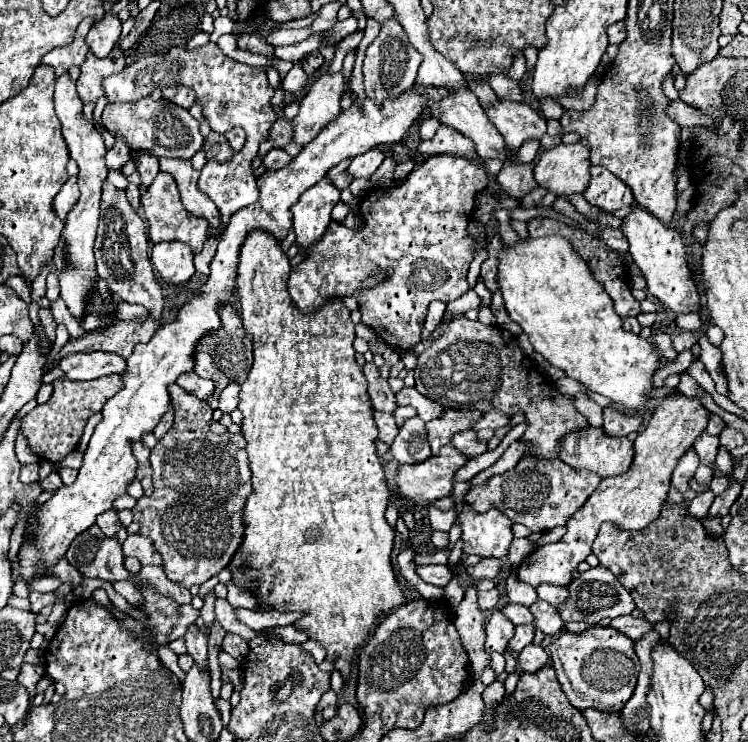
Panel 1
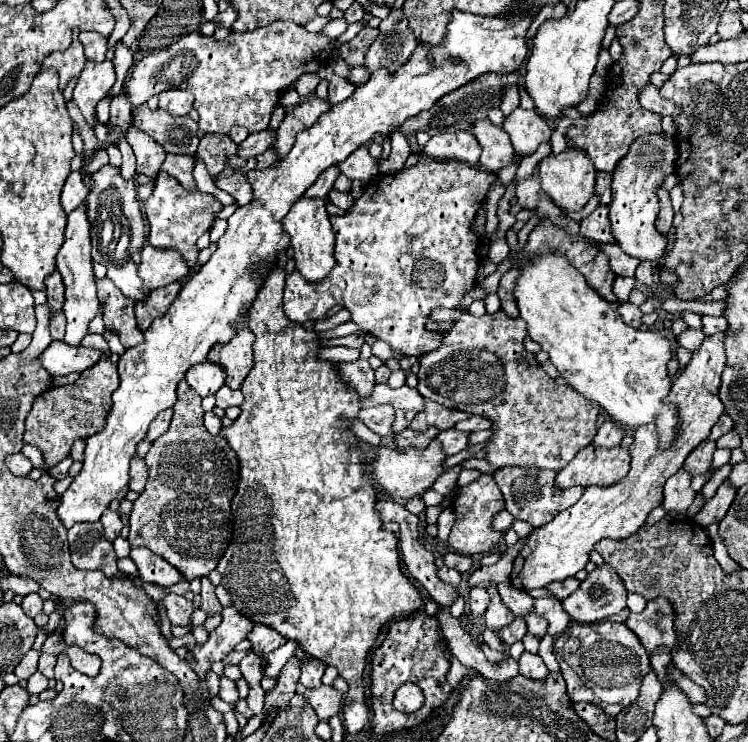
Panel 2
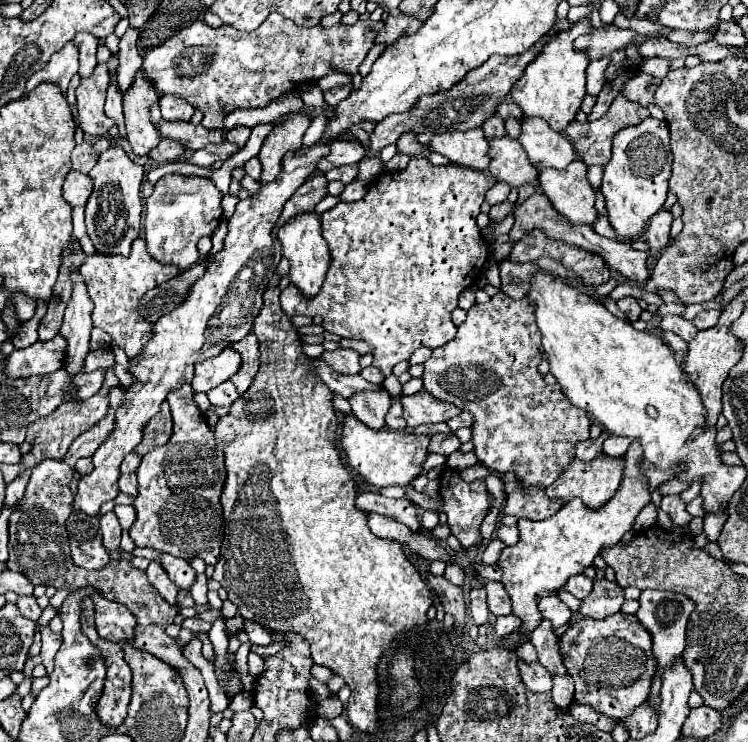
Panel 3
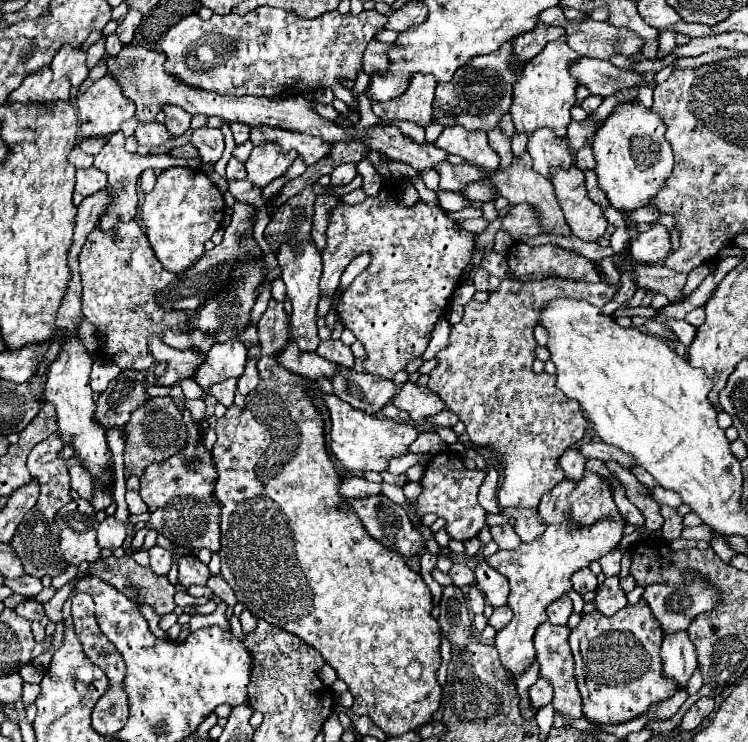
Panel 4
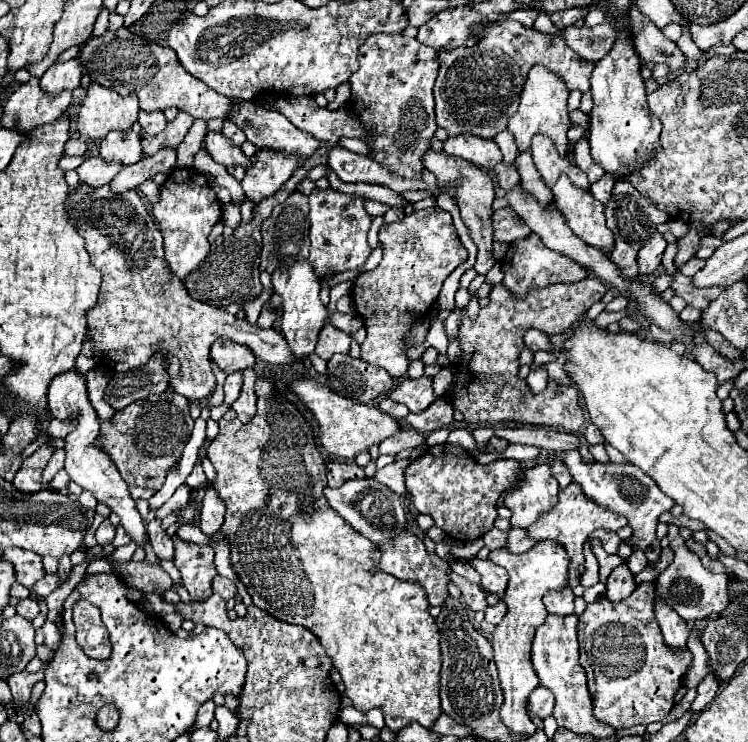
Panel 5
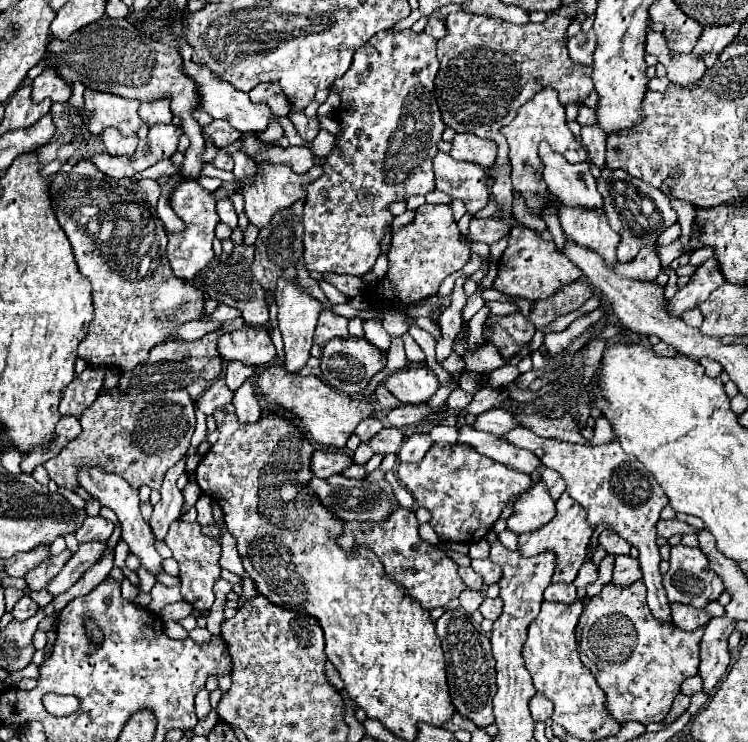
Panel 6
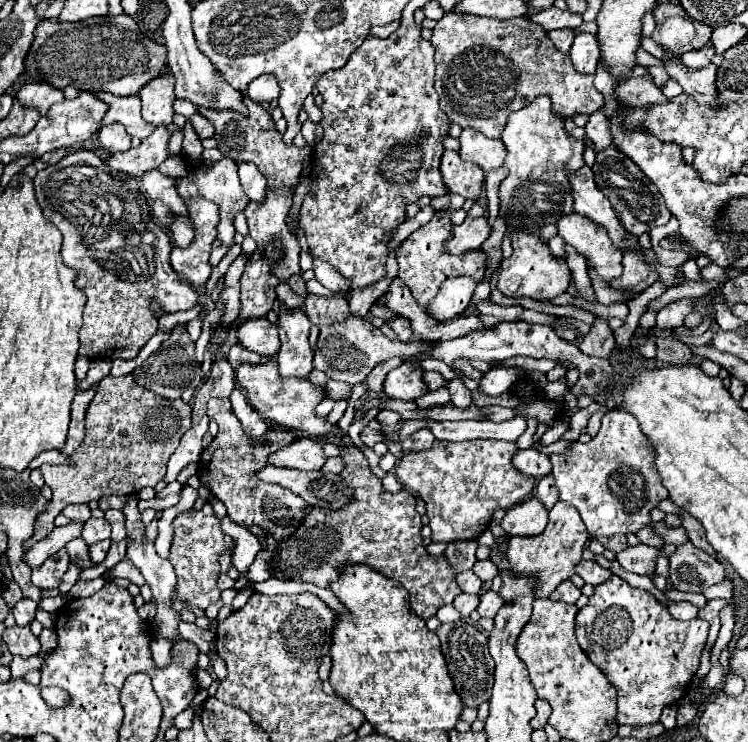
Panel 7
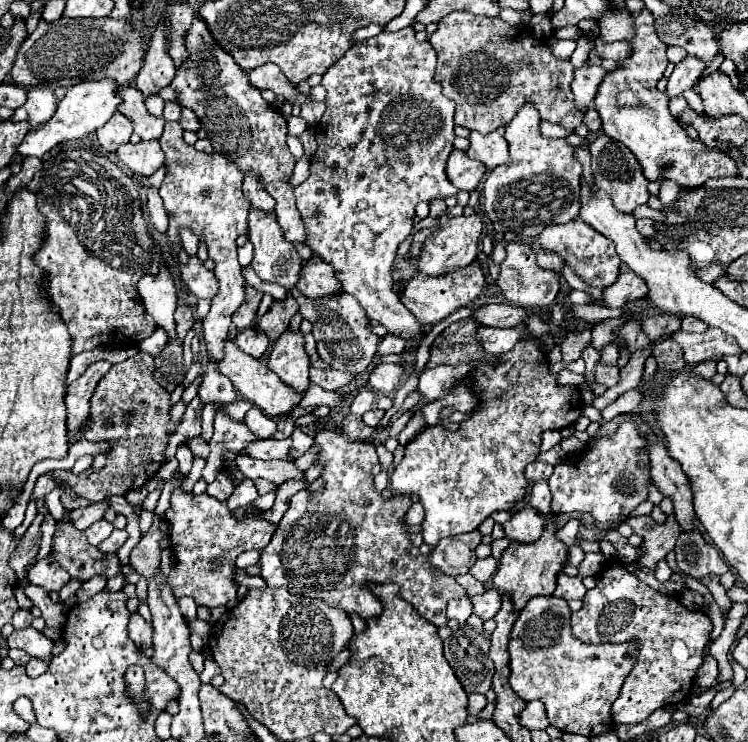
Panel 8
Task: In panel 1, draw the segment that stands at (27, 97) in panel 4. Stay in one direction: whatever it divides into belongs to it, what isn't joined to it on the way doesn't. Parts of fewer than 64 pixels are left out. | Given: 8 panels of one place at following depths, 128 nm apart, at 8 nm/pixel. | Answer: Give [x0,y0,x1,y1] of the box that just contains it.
[42,18,94,76]

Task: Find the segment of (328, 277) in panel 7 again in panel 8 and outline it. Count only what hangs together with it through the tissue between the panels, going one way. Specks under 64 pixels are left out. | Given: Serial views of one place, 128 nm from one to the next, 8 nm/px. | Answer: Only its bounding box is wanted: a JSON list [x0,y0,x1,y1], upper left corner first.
[170,16,306,244]

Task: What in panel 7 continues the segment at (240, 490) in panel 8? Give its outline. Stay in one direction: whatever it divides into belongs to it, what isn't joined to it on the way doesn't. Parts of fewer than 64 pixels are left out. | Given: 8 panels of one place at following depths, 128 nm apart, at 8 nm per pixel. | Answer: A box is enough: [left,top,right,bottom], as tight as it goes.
[221,514,260,574]

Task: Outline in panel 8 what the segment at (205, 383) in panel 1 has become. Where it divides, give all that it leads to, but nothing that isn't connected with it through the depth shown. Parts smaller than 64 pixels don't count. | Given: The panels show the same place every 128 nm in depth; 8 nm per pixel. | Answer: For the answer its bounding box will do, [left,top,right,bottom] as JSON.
[254,296,298,344]

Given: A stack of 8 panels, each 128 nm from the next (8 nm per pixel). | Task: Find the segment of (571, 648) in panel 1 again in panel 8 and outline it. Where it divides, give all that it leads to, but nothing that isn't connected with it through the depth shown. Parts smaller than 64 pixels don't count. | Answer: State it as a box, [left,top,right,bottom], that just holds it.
[572,564,712,724]

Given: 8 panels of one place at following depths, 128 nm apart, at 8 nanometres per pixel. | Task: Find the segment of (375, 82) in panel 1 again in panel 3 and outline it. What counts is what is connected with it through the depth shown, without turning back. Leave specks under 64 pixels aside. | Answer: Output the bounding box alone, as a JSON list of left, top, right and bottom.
[376,14,422,46]

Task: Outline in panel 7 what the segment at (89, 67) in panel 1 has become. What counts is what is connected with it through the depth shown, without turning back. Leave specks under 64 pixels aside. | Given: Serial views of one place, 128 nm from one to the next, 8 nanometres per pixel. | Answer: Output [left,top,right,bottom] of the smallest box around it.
[96,92,154,140]

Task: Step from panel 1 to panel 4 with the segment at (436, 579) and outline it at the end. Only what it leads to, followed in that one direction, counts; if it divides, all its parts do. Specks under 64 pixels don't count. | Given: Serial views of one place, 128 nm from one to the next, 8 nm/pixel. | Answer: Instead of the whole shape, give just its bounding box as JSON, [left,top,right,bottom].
[448,564,476,586]

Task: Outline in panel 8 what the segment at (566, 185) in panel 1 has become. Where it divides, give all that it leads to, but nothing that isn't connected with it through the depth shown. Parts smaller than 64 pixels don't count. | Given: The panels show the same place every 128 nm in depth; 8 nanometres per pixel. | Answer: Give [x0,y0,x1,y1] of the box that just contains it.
[538,218,620,288]

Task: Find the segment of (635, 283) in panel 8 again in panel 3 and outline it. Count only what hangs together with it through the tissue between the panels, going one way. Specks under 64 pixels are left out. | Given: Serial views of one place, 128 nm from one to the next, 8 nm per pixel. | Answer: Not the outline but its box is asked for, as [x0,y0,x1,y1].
[644,210,672,252]

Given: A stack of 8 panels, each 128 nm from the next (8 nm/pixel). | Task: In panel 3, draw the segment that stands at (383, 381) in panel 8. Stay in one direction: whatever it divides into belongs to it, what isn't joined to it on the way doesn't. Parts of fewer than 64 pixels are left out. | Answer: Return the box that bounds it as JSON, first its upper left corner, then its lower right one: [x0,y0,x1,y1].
[400,390,460,428]

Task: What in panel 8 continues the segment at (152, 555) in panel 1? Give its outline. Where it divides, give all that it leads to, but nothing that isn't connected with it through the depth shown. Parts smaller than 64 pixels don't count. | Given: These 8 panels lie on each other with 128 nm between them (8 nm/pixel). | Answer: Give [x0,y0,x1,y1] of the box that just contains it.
[166,486,274,608]

